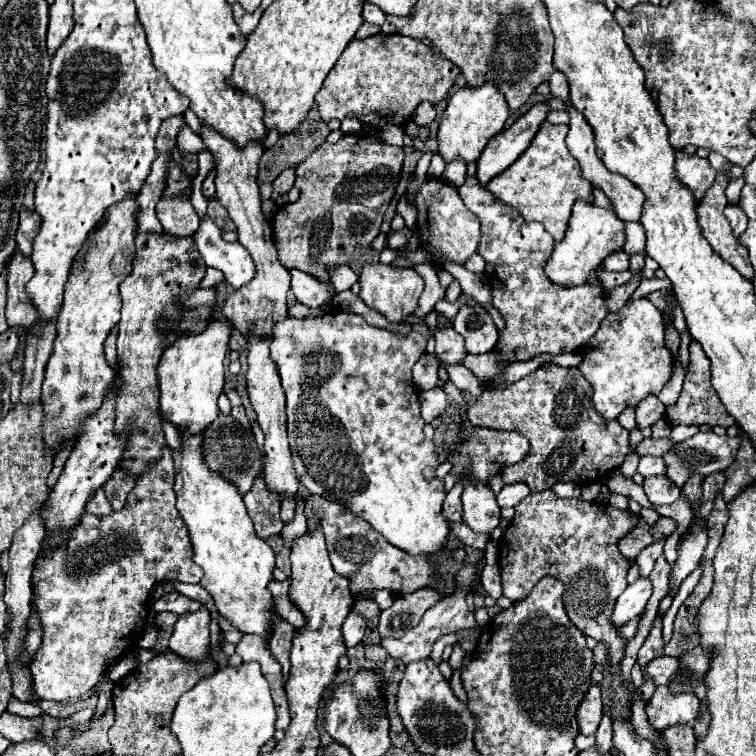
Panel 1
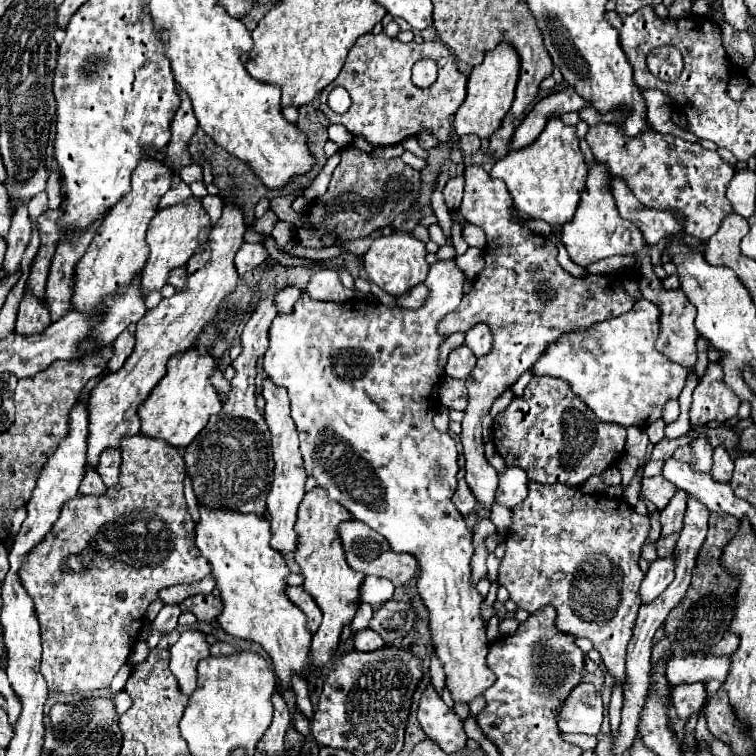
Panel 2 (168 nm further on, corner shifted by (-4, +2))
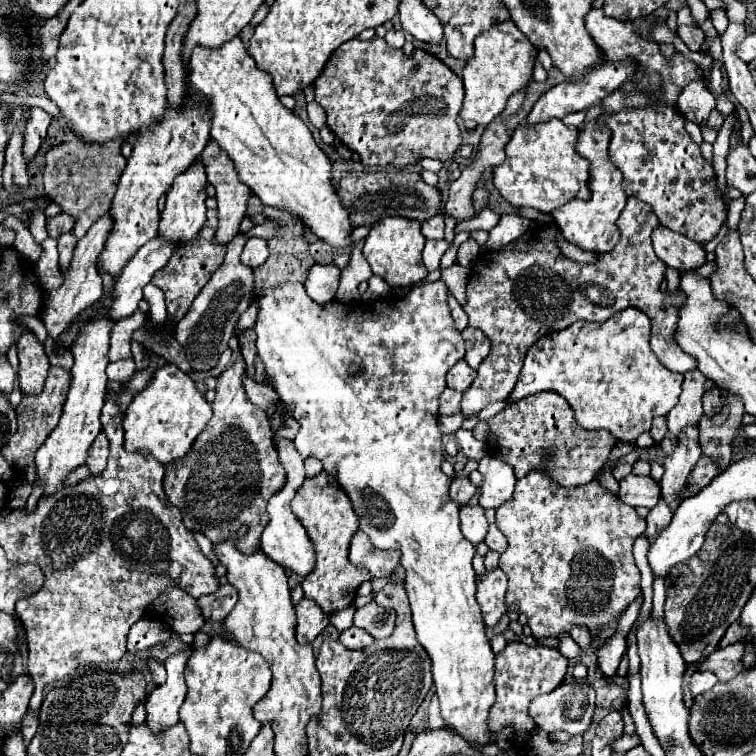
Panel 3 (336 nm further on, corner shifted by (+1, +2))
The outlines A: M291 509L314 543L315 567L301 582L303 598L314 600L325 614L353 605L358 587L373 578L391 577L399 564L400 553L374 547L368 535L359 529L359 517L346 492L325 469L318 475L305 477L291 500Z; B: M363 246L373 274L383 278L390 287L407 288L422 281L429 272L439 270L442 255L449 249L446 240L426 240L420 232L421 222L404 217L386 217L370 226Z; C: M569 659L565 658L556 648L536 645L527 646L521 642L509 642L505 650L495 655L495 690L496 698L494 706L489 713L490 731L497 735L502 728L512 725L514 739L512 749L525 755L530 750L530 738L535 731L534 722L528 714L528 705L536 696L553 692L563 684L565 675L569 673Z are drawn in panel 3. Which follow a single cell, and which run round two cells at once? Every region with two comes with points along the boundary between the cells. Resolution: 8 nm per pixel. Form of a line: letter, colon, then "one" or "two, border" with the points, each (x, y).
A: two, border (359, 529), (351, 538), (348, 559), (353, 565), (364, 566), (371, 578)
B: two, border (427, 240), (423, 245), (421, 261), (429, 271)
C: one

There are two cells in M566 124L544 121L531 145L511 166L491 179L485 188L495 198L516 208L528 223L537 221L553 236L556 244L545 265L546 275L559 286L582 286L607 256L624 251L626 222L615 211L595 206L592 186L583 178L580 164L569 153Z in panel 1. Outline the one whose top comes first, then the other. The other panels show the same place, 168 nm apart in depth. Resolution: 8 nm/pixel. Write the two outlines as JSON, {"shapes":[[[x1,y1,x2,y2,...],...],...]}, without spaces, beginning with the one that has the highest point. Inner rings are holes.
{"shapes":[[[544,121,529,148,504,172,484,186,495,198,516,208,528,223,541,223,556,242,565,237,575,201,582,199,592,203,594,199,594,186,583,178,578,160,567,149,568,131,569,127,566,124,551,124]],[[578,199,573,204,565,237,556,242,545,265,546,275,559,286,582,286,607,256,624,251,626,237,626,222,621,221,615,211]]]}

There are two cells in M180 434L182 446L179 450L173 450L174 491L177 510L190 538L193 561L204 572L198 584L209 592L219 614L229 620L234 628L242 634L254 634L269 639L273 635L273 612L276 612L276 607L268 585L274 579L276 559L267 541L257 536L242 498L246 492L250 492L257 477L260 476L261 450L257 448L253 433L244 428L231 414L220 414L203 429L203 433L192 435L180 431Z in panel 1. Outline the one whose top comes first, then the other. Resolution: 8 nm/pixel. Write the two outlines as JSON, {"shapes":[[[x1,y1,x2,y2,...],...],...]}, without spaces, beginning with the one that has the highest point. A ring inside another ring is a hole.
{"shapes":[[[220,414,202,433,202,449,204,463,212,472,235,485,240,496,250,492,251,487,261,473,261,450,257,448,257,442,253,433,241,425,231,414]],[[180,431,181,448,173,450,175,467,174,491,176,495,176,507,179,511,191,542,192,556,195,564,203,569,203,576,198,582,213,597,215,608,223,618,231,622,242,634,254,634,263,639,269,639,273,635,273,612,276,607,273,595,268,590,268,585,274,579,276,559,273,549,267,545,267,541,257,536,253,521,245,506,245,502,235,485,212,472,204,463,202,449,202,433,189,434]]]}

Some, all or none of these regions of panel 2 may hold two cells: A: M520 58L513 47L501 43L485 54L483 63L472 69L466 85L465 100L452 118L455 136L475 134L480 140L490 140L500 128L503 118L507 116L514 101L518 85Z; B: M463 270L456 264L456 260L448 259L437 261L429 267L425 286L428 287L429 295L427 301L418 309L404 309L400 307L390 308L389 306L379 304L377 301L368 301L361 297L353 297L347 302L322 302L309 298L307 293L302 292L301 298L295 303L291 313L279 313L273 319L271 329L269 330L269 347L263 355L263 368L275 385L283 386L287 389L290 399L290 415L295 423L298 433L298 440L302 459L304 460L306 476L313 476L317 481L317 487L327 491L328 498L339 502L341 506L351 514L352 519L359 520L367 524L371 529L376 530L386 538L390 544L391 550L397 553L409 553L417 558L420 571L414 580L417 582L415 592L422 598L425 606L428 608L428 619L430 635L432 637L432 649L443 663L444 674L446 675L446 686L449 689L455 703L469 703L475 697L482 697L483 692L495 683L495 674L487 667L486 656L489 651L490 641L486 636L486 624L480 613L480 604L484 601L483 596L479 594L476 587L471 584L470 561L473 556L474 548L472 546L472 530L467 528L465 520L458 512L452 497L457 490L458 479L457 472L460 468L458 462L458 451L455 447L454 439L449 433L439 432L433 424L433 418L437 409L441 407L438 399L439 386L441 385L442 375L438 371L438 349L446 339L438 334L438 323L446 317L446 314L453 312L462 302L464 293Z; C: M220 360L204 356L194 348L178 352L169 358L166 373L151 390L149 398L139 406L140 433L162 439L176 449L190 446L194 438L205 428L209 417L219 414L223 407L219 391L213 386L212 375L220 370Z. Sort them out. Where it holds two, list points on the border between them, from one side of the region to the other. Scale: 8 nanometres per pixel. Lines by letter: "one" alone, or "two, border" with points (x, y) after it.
A: one
B: one
C: one

